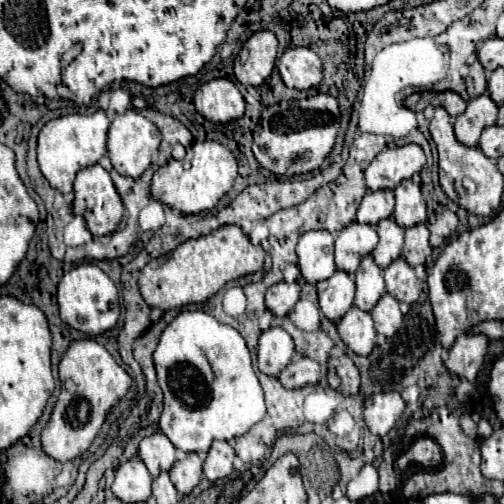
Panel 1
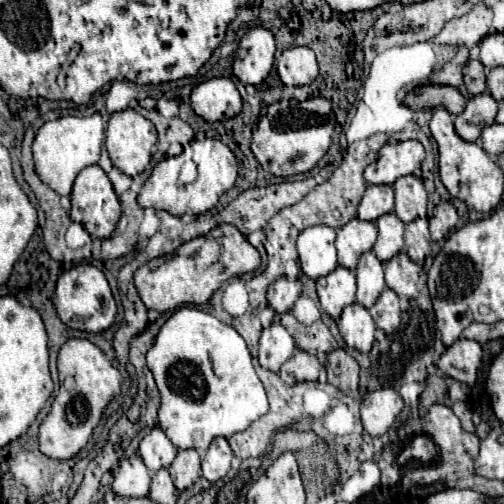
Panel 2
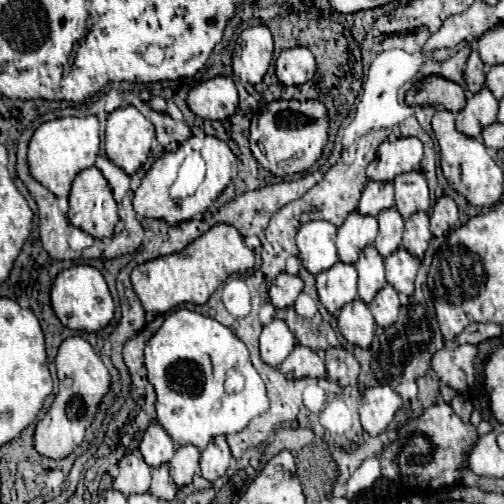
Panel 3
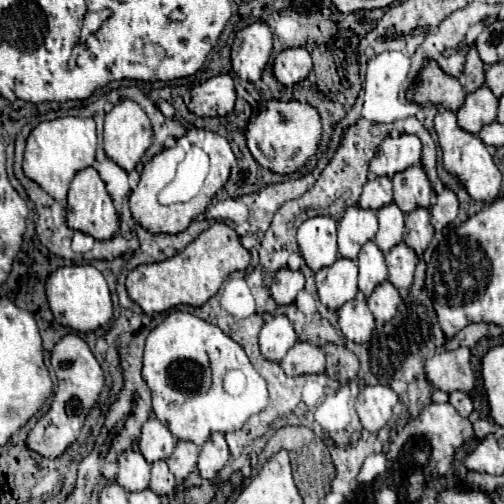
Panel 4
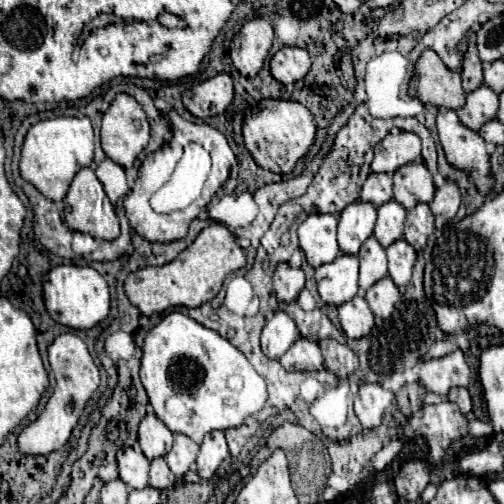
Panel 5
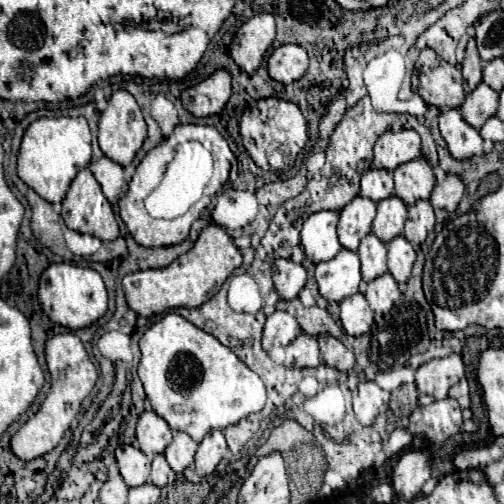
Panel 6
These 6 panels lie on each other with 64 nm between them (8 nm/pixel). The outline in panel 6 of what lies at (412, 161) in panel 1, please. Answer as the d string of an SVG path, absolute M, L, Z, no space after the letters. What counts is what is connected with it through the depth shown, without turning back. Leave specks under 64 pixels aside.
M388 130L374 146L376 168L394 170L396 166L420 158L420 136L414 130Z

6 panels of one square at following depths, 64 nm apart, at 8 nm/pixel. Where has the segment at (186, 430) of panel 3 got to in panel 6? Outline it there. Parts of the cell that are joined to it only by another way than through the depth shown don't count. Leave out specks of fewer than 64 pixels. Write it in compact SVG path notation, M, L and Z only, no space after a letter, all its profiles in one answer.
M166 314L162 320L152 324L138 342L142 358L138 364L138 376L144 384L146 396L158 416L162 416L172 430L188 432L196 442L212 428L226 428L236 424L240 418L260 412L266 402L262 380L226 346L222 346L212 334L196 328L178 314Z

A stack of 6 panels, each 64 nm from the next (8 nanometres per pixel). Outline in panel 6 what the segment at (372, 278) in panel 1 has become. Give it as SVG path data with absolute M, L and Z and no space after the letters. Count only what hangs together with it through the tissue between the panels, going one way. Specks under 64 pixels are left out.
M374 232L364 236L364 240L360 242L358 256L360 256L360 262L362 262L362 278L364 280L372 280L372 278L388 272L386 244Z

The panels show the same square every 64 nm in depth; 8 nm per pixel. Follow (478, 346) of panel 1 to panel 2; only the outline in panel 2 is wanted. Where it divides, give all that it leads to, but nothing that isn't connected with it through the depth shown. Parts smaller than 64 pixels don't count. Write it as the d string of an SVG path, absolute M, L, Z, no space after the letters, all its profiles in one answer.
M456 340L446 352L438 358L436 366L448 378L458 380L466 386L474 386L476 370L482 360L482 348L474 340Z

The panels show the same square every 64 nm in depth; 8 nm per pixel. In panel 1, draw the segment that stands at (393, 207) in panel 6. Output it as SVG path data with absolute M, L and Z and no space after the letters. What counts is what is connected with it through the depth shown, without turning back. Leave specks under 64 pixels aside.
M390 216L390 218L380 220L380 224L376 224L376 232L380 236L380 242L374 248L372 258L376 260L378 266L386 268L390 262L394 262L402 254L404 228L398 226L396 220Z

